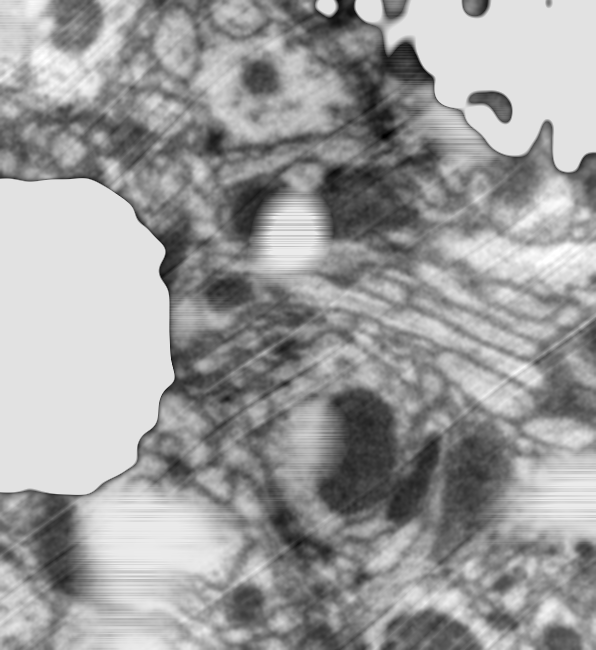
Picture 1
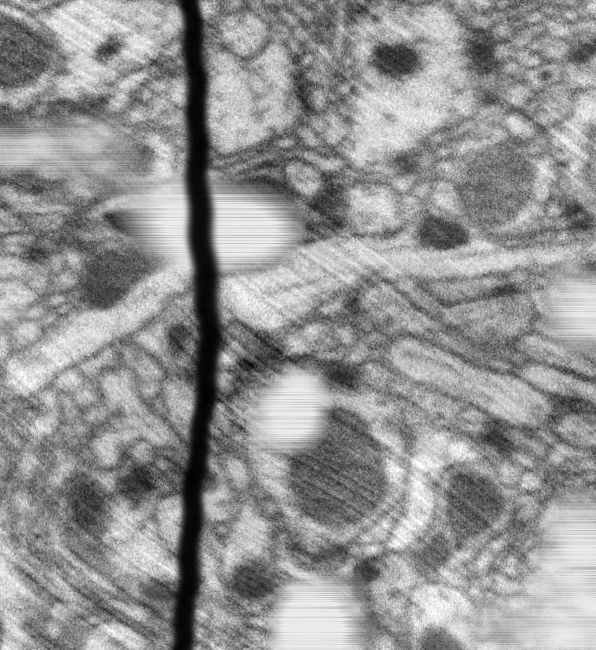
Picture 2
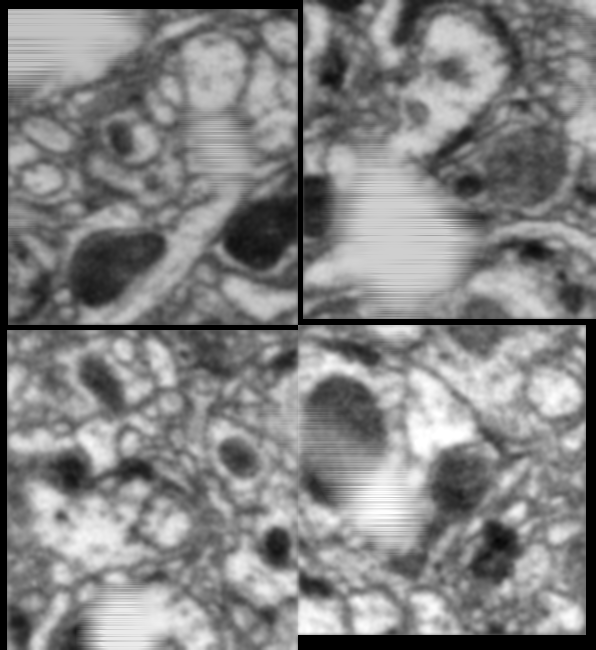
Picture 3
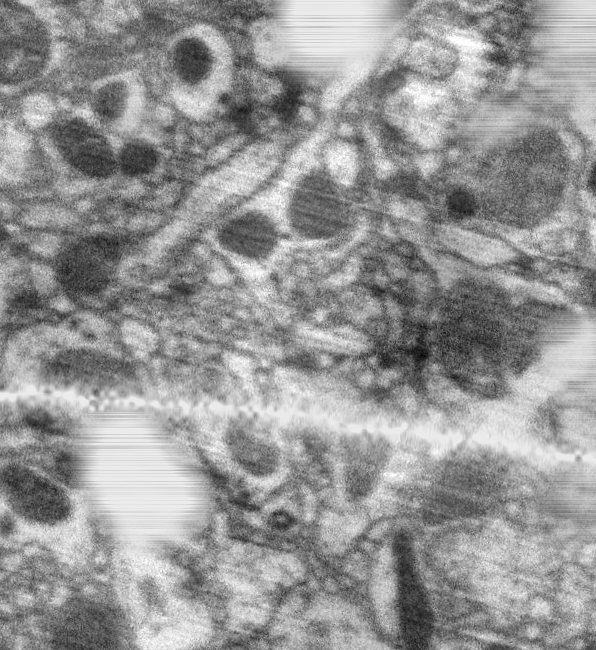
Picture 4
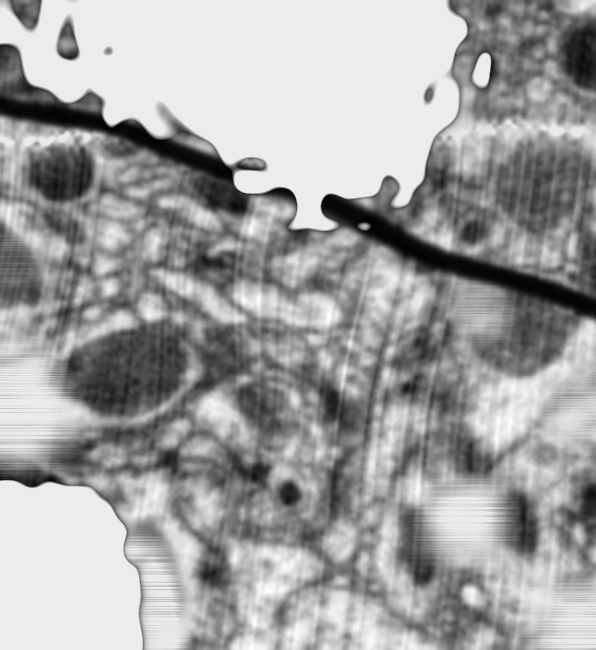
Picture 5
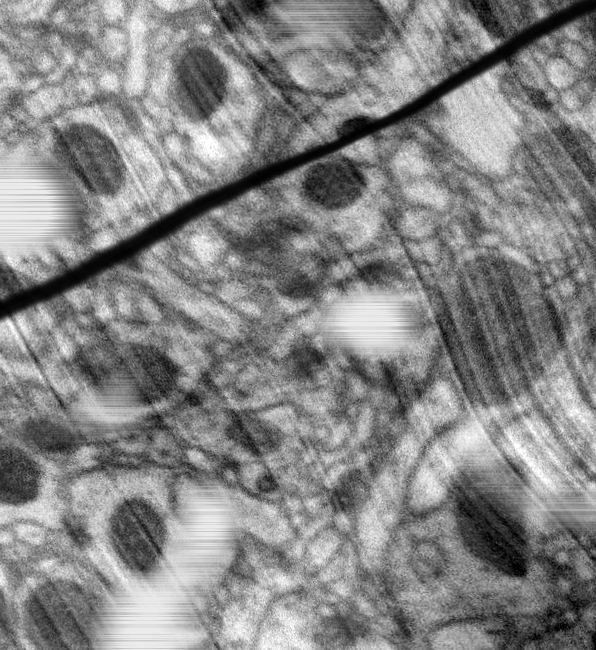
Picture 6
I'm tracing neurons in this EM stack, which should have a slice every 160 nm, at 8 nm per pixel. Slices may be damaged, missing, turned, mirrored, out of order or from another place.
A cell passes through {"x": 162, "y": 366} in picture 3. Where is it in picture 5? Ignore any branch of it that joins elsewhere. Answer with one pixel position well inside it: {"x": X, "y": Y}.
{"x": 153, "y": 307}

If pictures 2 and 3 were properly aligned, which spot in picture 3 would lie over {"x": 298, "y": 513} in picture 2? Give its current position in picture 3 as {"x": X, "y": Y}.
{"x": 298, "y": 484}

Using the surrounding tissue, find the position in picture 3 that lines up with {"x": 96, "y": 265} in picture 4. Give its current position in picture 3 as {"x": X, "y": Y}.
{"x": 114, "y": 266}

